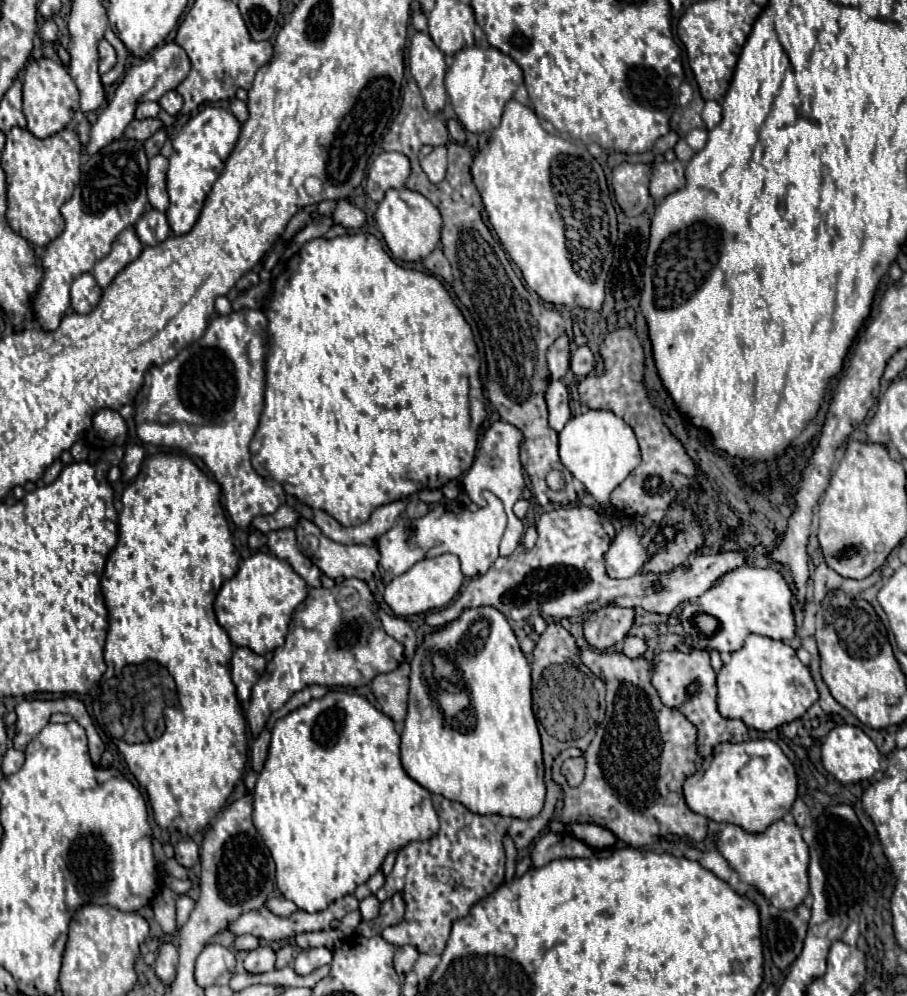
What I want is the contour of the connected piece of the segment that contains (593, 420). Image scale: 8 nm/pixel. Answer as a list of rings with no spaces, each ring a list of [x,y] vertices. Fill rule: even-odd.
[[[587,410],[567,422],[559,432],[559,456],[565,468],[583,482],[585,490],[599,502],[601,508],[609,508],[609,494],[619,486],[633,468],[639,466],[641,454],[633,430],[623,418],[607,410]]]

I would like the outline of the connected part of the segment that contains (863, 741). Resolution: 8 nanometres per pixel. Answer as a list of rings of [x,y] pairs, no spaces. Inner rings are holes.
[[[837,726],[835,730],[831,730],[831,734],[827,734],[827,738],[823,740],[821,746],[821,760],[823,766],[829,774],[833,774],[841,784],[853,784],[859,780],[867,780],[871,778],[881,764],[881,754],[875,746],[875,742],[857,726]]]

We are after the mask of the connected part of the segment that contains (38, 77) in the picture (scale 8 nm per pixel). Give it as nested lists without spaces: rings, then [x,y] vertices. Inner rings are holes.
[[[49,58],[31,60],[23,74],[23,114],[27,118],[27,128],[37,138],[47,138],[63,130],[79,108],[79,90],[73,78],[67,74],[65,66]]]

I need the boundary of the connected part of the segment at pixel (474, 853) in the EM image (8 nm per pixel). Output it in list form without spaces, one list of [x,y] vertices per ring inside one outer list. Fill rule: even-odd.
[[[433,794],[433,806],[441,820],[439,834],[401,848],[397,852],[393,872],[386,876],[384,886],[376,893],[380,901],[380,895],[393,894],[391,886],[395,880],[399,882],[395,890],[399,890],[407,902],[405,922],[383,930],[381,936],[397,946],[411,944],[421,954],[441,954],[447,944],[451,924],[457,918],[463,918],[473,904],[487,898],[503,882],[505,850],[501,838],[509,826],[509,818],[505,816],[481,816],[439,794]]]

